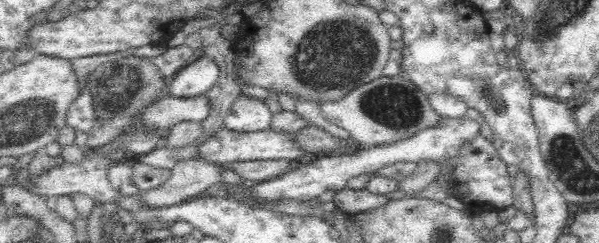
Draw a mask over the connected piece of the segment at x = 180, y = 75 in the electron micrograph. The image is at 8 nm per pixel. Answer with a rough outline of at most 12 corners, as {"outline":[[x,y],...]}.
{"outline":[[201,53],[168,80],[166,93],[192,97],[210,93],[221,66]]}

